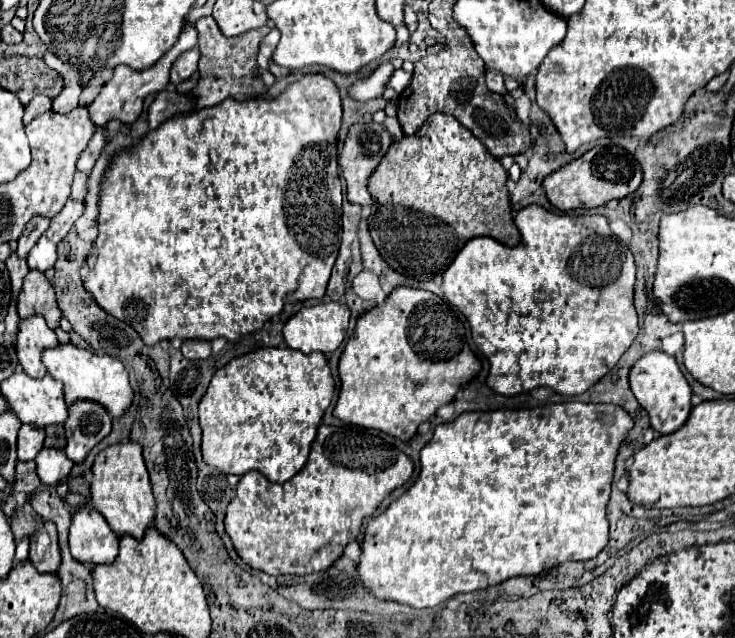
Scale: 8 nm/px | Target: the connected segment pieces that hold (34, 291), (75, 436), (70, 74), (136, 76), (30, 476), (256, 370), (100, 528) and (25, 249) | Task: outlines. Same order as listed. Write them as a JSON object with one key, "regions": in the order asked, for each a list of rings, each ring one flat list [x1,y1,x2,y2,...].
{"regions":[[[29,270,29,274,23,278,17,312,23,320,27,320,29,316,41,314,51,330,55,330,59,326,61,310,57,308,53,286,45,278,45,274,41,274,39,270]],[[77,402,73,406,69,406,69,418,65,422,65,436,67,436,67,448,65,454,69,456,69,460,73,464,81,464,87,454,91,452,91,448,95,444,99,444,107,434,111,432,111,416,107,414,107,410,95,402]],[[47,52,45,54,45,64,53,70,57,70,63,78,63,90,59,96,53,98,53,110,55,112,67,112,67,110,73,110,79,106,79,96,83,92,83,82,81,82,81,72,73,70,71,66,67,66,65,62,61,62,55,54]],[[187,24,185,30,181,32,177,44,175,44,161,60,157,60,157,64,153,64,153,68,135,72,135,70,131,70,131,68,117,66,117,68,113,70,113,78,103,86,101,94,95,98,95,102,93,102,91,106,87,106,93,124,95,124,95,126,107,126,111,120,119,120,121,124,133,124,133,122,141,116,141,112,143,112,143,102,145,102,145,98,147,98,149,94,153,94,153,92,165,90,165,86,169,84,169,70,171,70,175,58,177,58,179,54,191,50,195,44,197,44,197,30,195,30,191,24]],[[17,462,13,492,33,494,35,490,39,490,39,486,41,486,41,480,39,480,39,476,37,476,37,466,35,466,35,462]],[[261,348,257,352,233,358,217,370,205,396,199,402,199,424,203,430,203,462,223,474,243,476,249,470,261,472,267,480,283,484,293,478,307,462,311,444,317,436,321,418,335,394,329,360,321,352,303,354,291,348]],[[85,506,73,514,69,548,71,556,81,564,113,564,119,552,119,538,99,512]],[[33,218,33,220,29,222,29,226,25,228,23,236,19,238,17,256,21,256,21,258,27,258,29,250,31,250,31,248,37,244,39,236,41,236,41,234,47,230,47,226,49,226,49,220,45,220,45,218]]]}

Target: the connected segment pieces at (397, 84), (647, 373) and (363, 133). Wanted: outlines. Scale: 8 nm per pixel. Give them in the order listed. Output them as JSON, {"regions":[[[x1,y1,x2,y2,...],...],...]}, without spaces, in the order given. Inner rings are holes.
{"regions":[[[399,68,399,70,395,70,393,72,393,78,391,78,391,82,389,82,389,86,391,88,395,88,399,94,409,86,409,82,411,82,411,74,409,72,405,72,403,68]],[[665,352,645,354,641,360,637,360,633,364,633,368,629,372,629,382,631,382,631,390,633,390,635,398,647,410,647,414,651,418,651,428,657,434,671,434,687,422,689,412,693,408,693,404,691,404,693,392,673,356,669,356]],[[385,118,383,124,375,124,375,122,357,122,349,128,349,134,345,138,343,144,343,152,341,152,341,174,347,182,347,198,351,204,359,204,359,206,373,206,375,200,373,196,367,192,367,180,371,176,371,172,377,168,379,160,385,156,385,150,389,150,389,146,397,140,401,140,405,134,401,132,401,126,397,122,397,118]]]}

